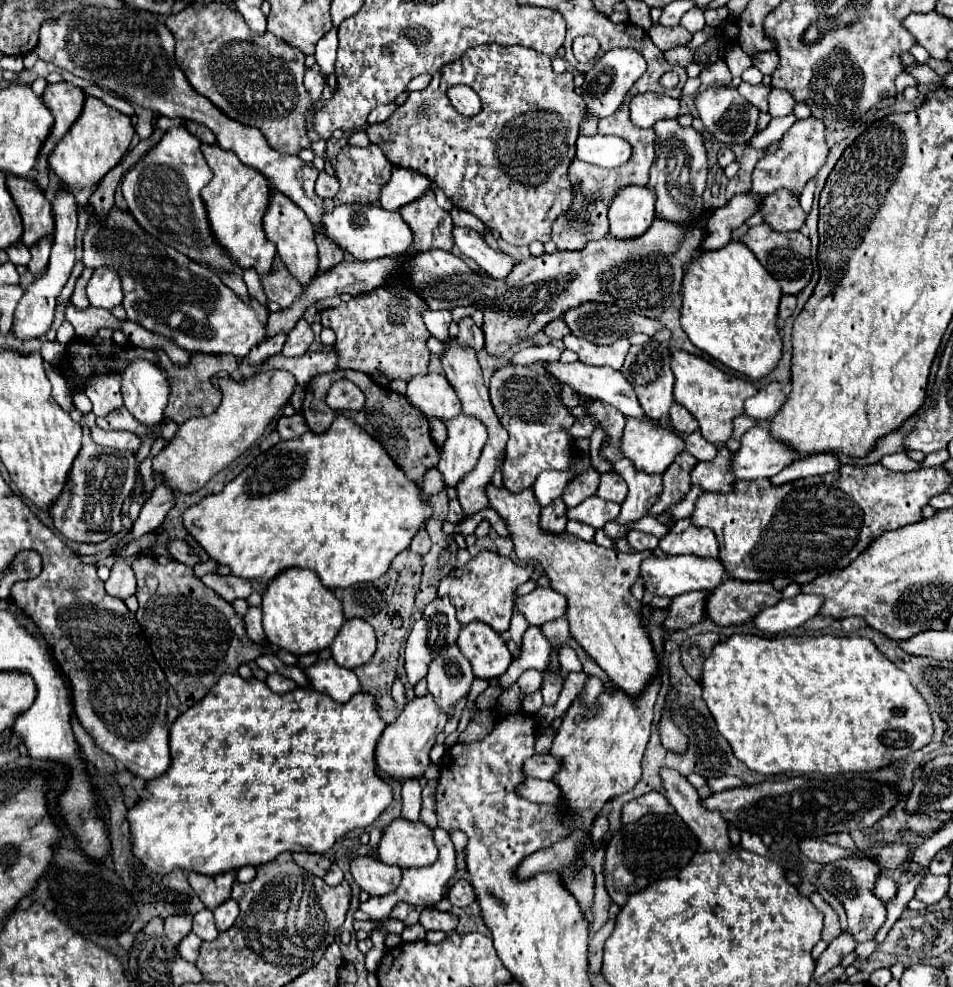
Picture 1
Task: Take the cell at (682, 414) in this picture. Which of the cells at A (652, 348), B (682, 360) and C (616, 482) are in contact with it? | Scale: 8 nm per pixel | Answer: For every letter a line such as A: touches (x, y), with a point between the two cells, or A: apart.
A: touches (669, 409)
B: touches (689, 412)
C: apart

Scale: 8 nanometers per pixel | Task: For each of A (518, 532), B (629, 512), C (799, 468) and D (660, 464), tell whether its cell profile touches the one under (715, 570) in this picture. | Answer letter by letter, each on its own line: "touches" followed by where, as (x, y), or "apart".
A: touches (642, 562)
B: apart
C: apart
D: apart

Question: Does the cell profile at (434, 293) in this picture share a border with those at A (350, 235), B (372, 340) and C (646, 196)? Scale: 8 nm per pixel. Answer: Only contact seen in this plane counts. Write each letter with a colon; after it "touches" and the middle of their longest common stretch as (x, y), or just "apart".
A: touches (380, 258)
B: touches (392, 283)
C: touches (633, 236)

